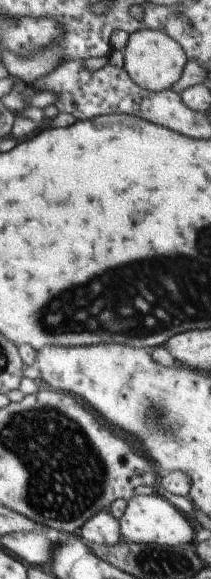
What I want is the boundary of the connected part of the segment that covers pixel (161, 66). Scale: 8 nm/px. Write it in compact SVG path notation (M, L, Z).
M144 28L138 32L129 35L126 42L124 54L124 70L140 88L150 90L152 92L160 92L170 89L180 80L182 71L188 62L188 56L174 38L170 38L166 32L162 30L150 30Z

